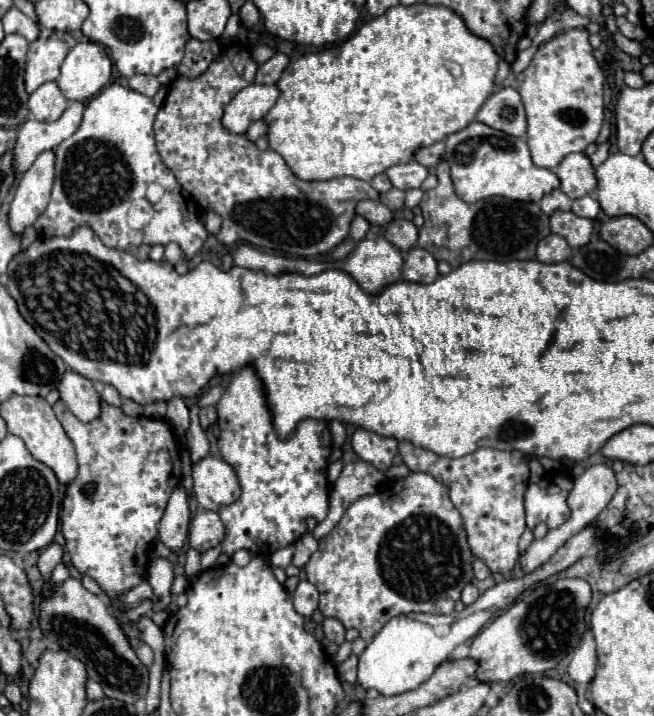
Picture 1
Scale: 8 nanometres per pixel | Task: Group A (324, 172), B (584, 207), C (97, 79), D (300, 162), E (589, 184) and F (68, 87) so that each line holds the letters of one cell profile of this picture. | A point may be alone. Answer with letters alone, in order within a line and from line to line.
A D
B
C F
E

